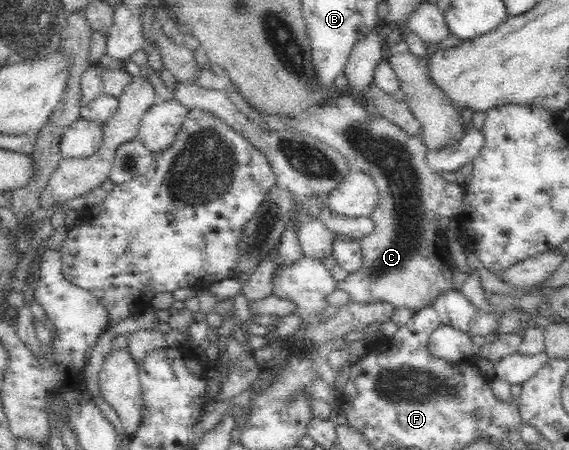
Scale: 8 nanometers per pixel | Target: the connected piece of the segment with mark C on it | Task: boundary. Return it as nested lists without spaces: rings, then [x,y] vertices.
[[[339,95],[326,100],[320,107],[303,112],[299,118],[264,118],[270,130],[303,132],[328,144],[347,159],[351,171],[368,174],[377,185],[380,199],[376,210],[370,216],[373,232],[358,239],[361,247],[361,266],[355,272],[348,270],[348,274],[336,284],[336,288],[348,292],[352,300],[358,303],[379,301],[393,305],[395,310],[405,308],[415,313],[431,307],[441,293],[454,288],[453,276],[456,270],[445,243],[445,230],[448,229],[450,217],[456,218],[461,214],[465,194],[463,186],[445,181],[428,165],[428,150],[419,136],[409,134],[379,114],[371,113],[363,99]]]

